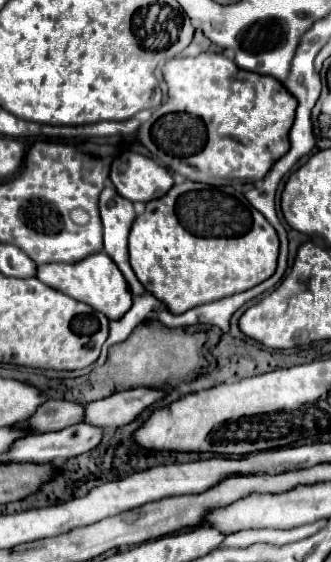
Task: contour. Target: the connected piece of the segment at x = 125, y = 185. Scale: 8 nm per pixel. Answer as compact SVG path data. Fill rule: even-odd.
M123 151L111 165L111 175L117 193L129 201L153 201L163 197L173 187L173 177L153 159L133 151Z

